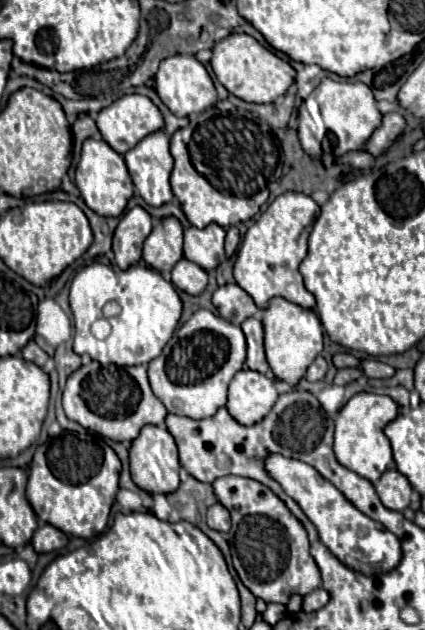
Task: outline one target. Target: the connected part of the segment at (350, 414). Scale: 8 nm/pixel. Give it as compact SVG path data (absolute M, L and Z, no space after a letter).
M372 392L354 394L338 412L336 432L334 432L334 454L342 466L360 474L362 478L376 482L382 472L392 464L390 440L384 434L388 422L398 416L398 404L390 396L380 396Z

